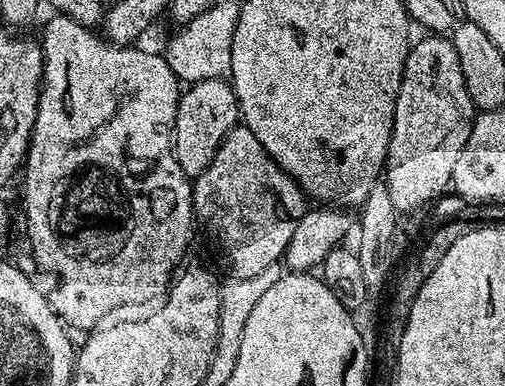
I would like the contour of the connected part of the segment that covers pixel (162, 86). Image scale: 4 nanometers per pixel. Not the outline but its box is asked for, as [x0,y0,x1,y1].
[23,16,195,332]

